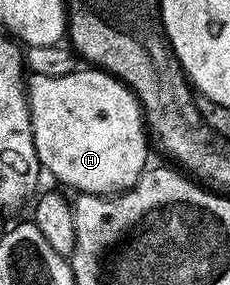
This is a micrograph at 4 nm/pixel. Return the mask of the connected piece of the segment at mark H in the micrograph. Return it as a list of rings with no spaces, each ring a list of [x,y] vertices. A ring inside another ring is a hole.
[[[77,69],[73,73],[65,73],[65,77],[41,77],[34,76],[27,85],[27,102],[31,104],[31,128],[33,129],[33,145],[35,152],[39,158],[40,168],[44,172],[47,171],[56,179],[64,188],[72,187],[72,192],[84,193],[87,195],[106,195],[108,197],[127,190],[143,174],[147,163],[147,139],[149,140],[149,128],[143,118],[143,109],[139,105],[139,99],[131,92],[130,87],[121,80],[116,79],[114,75],[110,75],[108,71],[102,69],[87,69],[91,71],[83,71]]]

